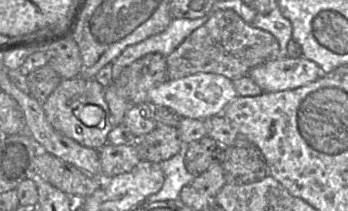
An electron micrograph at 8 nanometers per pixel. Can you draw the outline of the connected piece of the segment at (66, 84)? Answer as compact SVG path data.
M78 75L72 79L61 79L42 107L47 120L57 131L83 146L99 150L108 143L107 136L113 126L105 101L105 87L95 78L87 79Z

